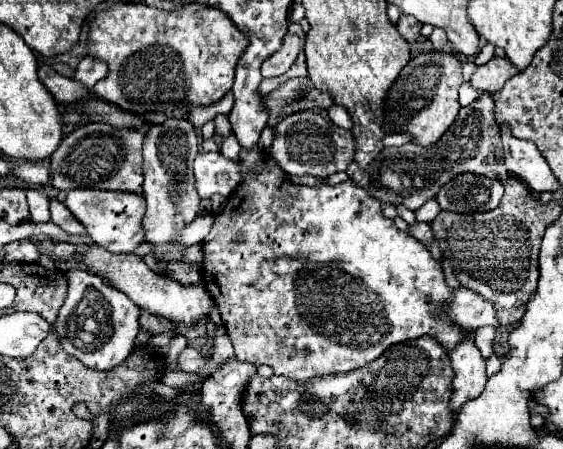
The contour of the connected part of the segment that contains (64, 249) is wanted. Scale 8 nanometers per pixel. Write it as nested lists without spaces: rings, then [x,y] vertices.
[[[54,243],[52,245],[52,251],[54,251],[54,257],[58,259],[68,259],[76,253],[76,247],[70,245],[70,243]]]

